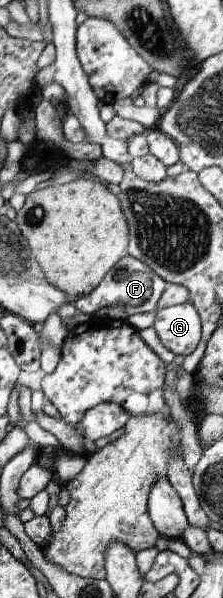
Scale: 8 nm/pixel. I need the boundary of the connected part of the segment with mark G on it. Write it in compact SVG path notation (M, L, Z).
M189 304L161 309L153 328L161 343L173 355L191 355L202 339L202 323L197 310Z

